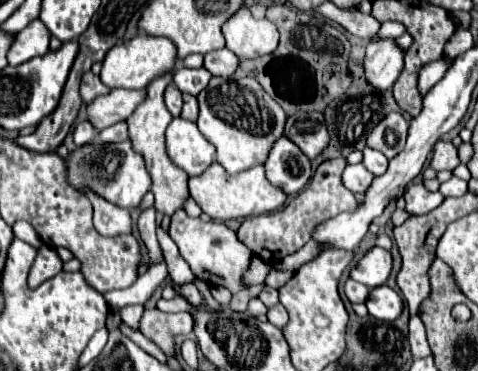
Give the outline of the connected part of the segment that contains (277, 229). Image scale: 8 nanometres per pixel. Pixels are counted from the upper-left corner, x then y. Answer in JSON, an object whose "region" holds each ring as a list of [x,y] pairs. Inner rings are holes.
{"region":[[[344,157],[324,161],[316,169],[310,183],[282,211],[244,219],[244,223],[238,229],[238,239],[244,241],[254,251],[254,255],[258,255],[262,261],[270,265],[276,265],[286,255],[296,253],[300,247],[304,247],[310,241],[314,229],[320,223],[332,219],[334,215],[340,215],[342,211],[354,211],[354,207],[358,207],[354,193],[346,189],[342,183],[342,171],[346,165],[348,163]]]}

